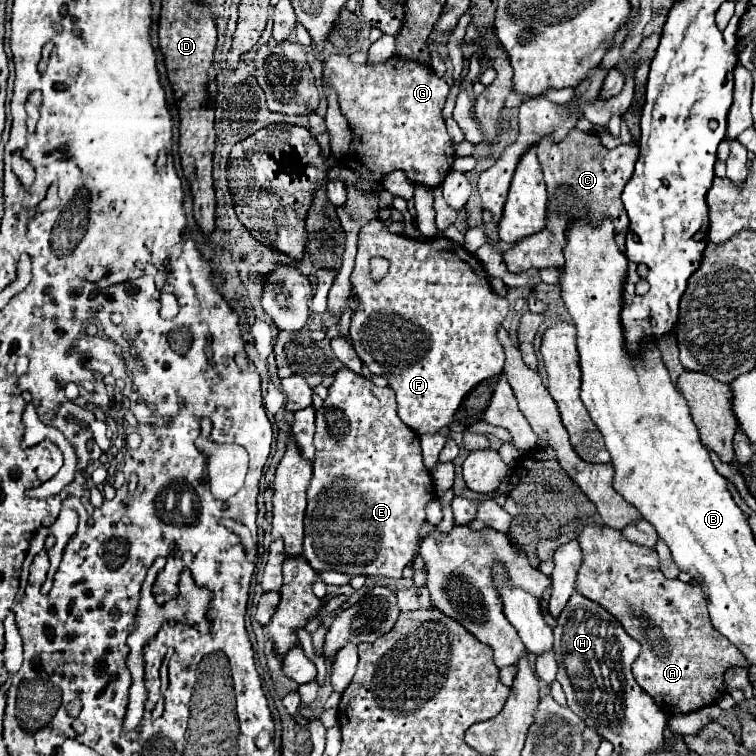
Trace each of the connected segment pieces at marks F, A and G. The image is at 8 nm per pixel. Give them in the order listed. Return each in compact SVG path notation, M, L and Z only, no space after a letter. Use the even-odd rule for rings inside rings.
M372 220L360 230L356 266L350 278L360 298L360 308L352 314L350 340L370 372L388 380L388 386L396 392L398 416L418 434L436 434L440 428L454 422L454 414L464 396L482 380L502 372L504 352L496 332L508 314L508 300L494 294L474 254L468 254L464 246L444 236L440 238L440 250L432 250L432 244L432 240L390 234L382 220ZM374 256L390 262L388 272L378 282L374 282L370 274L370 258Z
M588 524L576 540L582 550L582 566L574 590L614 614L622 628L642 644L642 652L632 664L638 686L666 716L716 704L726 694L724 674L732 666L748 668L750 664L712 628L702 588L668 580L660 572L658 554L626 540L620 530Z
M330 54L324 58L324 72L330 80L328 84L338 92L338 104L348 120L352 142L350 150L338 160L340 166L350 168L358 174L358 188L362 192L376 192L384 188L386 174L394 170L402 170L412 184L422 184L426 188L436 188L444 182L446 174L454 164L454 144L446 132L446 124L442 118L442 108L448 96L450 86L434 74L434 70L426 64L404 60L392 56L382 64L352 64L344 54Z

